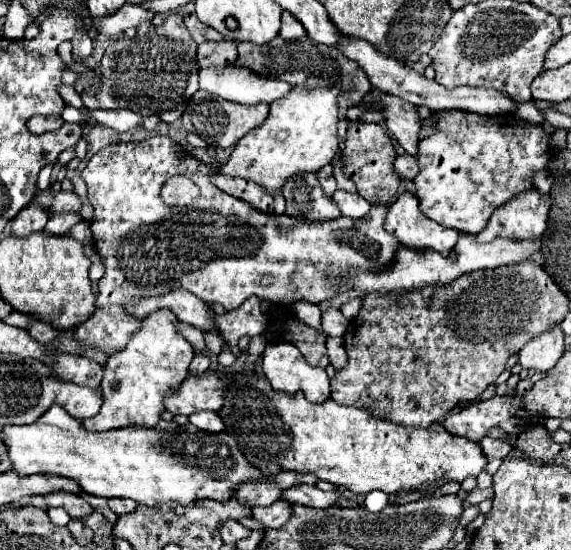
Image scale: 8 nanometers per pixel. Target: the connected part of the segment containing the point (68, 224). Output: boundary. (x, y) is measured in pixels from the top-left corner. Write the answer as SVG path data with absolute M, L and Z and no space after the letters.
M68 212L66 216L50 216L44 232L50 234L50 236L62 236L78 222L82 222L82 216L76 214L76 212Z

